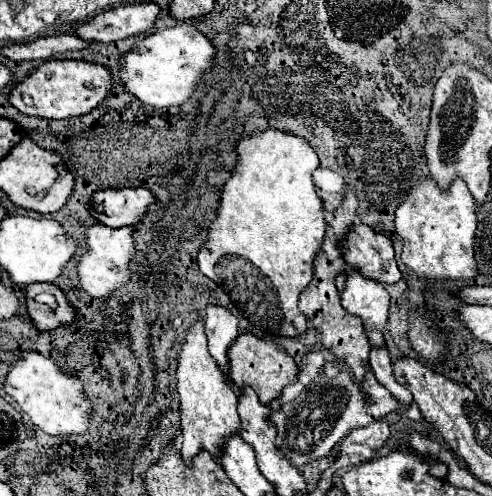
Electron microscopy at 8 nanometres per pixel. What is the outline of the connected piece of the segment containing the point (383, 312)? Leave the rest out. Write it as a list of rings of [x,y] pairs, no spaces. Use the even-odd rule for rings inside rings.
[[[348,268],[346,272],[346,284],[340,292],[342,306],[364,320],[366,332],[372,328],[384,330],[384,324],[388,320],[388,292],[382,282],[366,278],[356,268]]]

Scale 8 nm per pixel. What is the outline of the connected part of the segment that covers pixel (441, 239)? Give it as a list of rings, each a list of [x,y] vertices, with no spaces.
[[[430,176],[412,184],[408,198],[396,210],[396,234],[402,238],[402,262],[420,278],[428,280],[468,280],[476,276],[474,260],[476,200],[462,178],[456,178],[446,190]]]

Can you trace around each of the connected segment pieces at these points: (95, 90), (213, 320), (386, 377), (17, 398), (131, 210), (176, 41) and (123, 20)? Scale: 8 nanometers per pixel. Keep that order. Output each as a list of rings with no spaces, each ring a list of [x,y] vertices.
[[[48,60],[34,68],[22,82],[18,82],[10,94],[8,102],[26,116],[40,118],[74,118],[92,112],[112,88],[110,72],[100,64],[90,64],[82,60]]]
[[[208,306],[206,308],[206,334],[208,334],[208,350],[212,358],[224,368],[228,374],[228,344],[238,336],[238,320],[232,316],[230,310],[222,306]]]
[[[386,344],[380,346],[380,348],[374,348],[374,346],[372,346],[368,358],[370,358],[370,366],[372,366],[372,370],[374,370],[376,380],[380,380],[380,384],[384,384],[384,388],[388,388],[402,404],[408,404],[408,400],[410,400],[412,396],[410,396],[410,392],[408,392],[404,386],[400,386],[400,384],[394,380],[394,376],[392,376],[392,364],[390,364],[390,354],[388,354]]]
[[[24,352],[16,362],[10,364],[4,390],[30,418],[30,422],[46,434],[84,434],[84,430],[88,430],[90,400],[82,394],[80,380],[62,372],[56,362],[38,352]]]
[[[108,188],[92,194],[92,216],[104,226],[136,224],[154,202],[154,194],[146,188]]]
[[[180,24],[174,28],[164,28],[146,36],[130,52],[118,58],[118,80],[122,90],[142,104],[154,108],[180,106],[192,96],[196,82],[204,76],[204,72],[210,70],[214,54],[214,46],[194,26]]]
[[[154,2],[118,6],[80,24],[74,34],[86,42],[116,42],[146,32],[158,14],[160,8]]]

